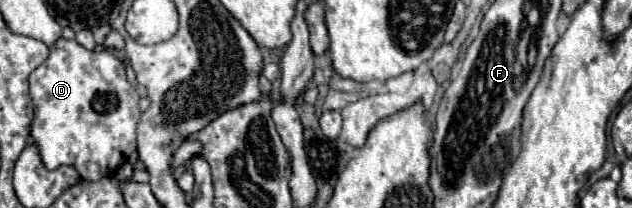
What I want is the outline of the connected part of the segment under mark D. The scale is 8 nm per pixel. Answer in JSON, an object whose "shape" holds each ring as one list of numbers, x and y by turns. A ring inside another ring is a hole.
{"shape":[[59,38,49,48,49,58,29,76,31,98,35,106,35,118,31,122,31,138,39,148,41,160,47,170,59,166,73,166,83,180,99,180,113,176,115,170,127,162,135,146,135,126,139,122,139,94,125,78,125,68,121,60,103,50,93,52,77,44,75,40]]}

